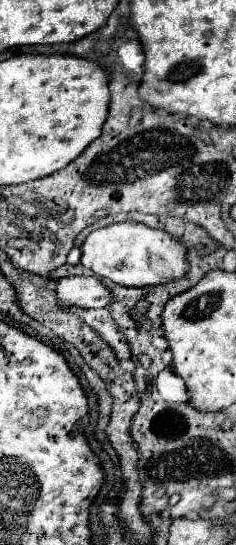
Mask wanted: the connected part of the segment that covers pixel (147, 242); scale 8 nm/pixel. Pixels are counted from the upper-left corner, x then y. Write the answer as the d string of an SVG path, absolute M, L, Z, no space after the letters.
M116 222L90 232L82 244L82 252L82 264L86 268L120 286L160 286L188 272L186 246L166 230L150 228L140 222Z

